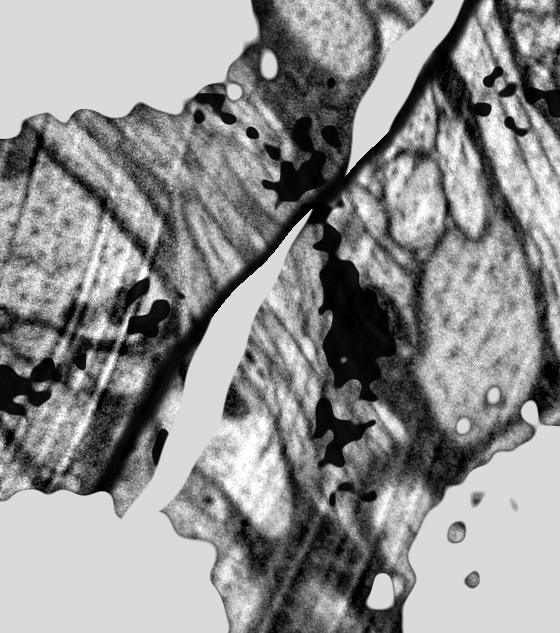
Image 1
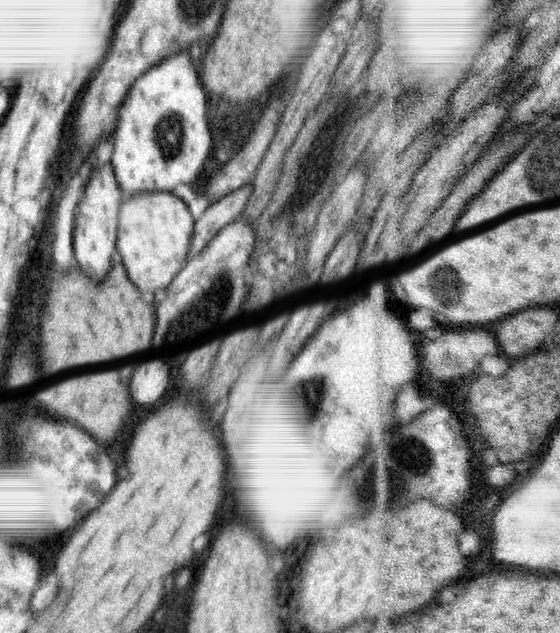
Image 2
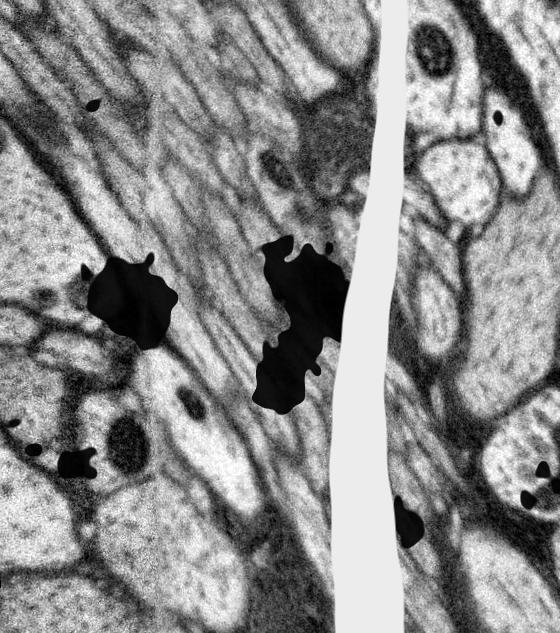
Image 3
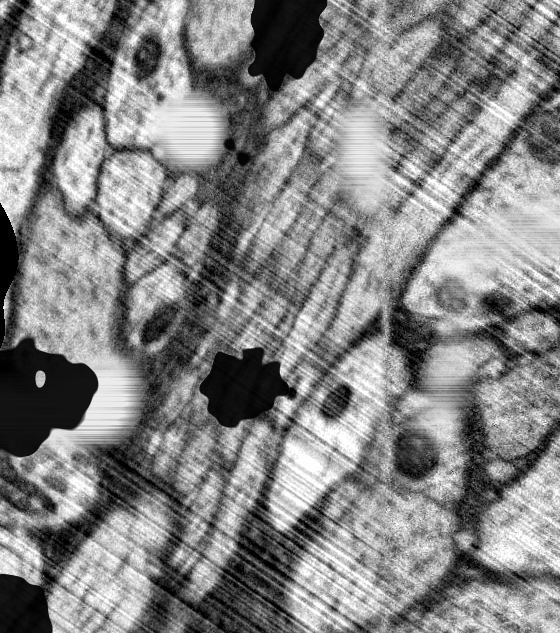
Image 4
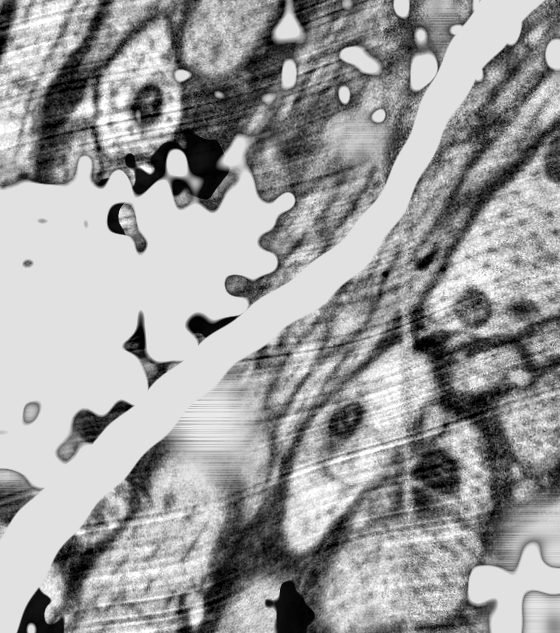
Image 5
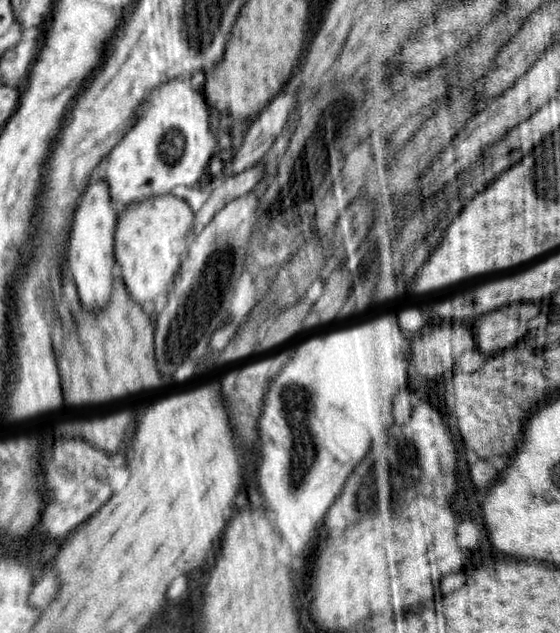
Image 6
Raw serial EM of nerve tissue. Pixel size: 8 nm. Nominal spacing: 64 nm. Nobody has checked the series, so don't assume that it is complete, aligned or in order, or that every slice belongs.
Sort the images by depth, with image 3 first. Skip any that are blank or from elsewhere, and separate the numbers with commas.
3, 4, 1, 5, 2, 6

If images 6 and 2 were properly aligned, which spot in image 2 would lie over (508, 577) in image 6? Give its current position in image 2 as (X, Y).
(511, 589)

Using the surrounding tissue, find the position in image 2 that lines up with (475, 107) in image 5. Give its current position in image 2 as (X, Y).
(458, 115)

